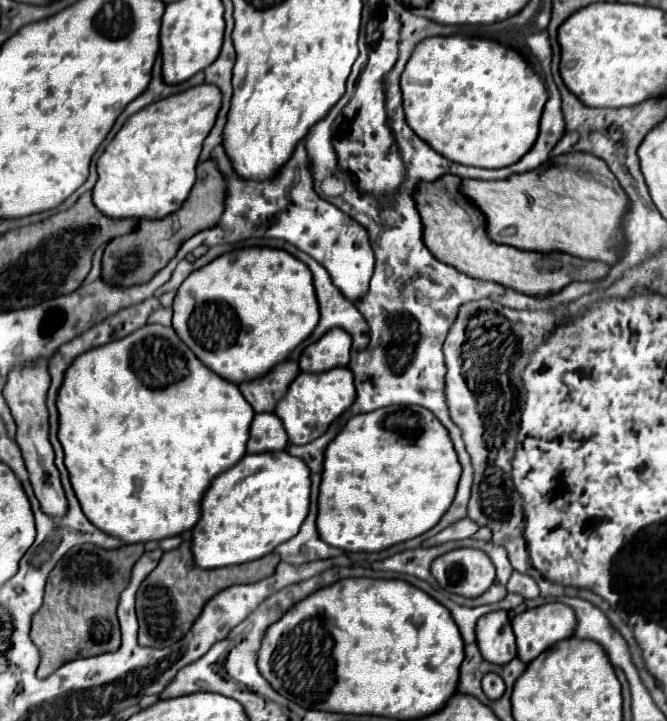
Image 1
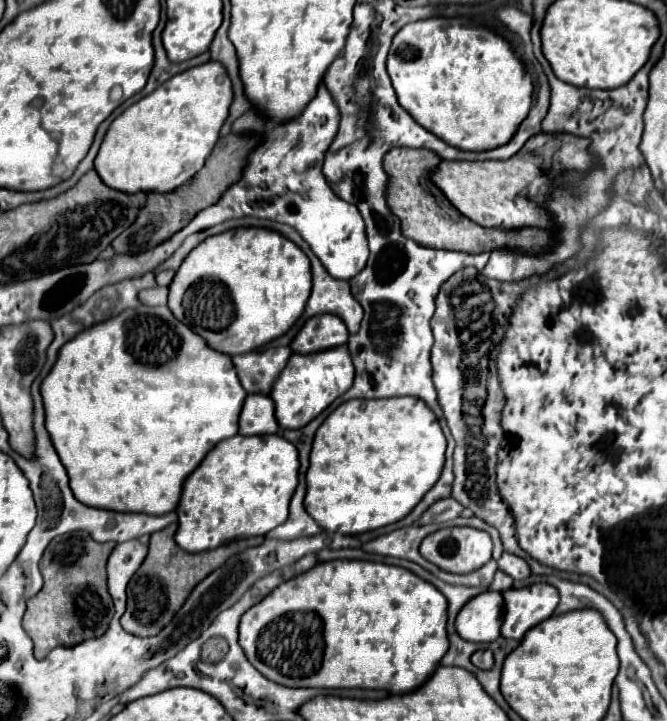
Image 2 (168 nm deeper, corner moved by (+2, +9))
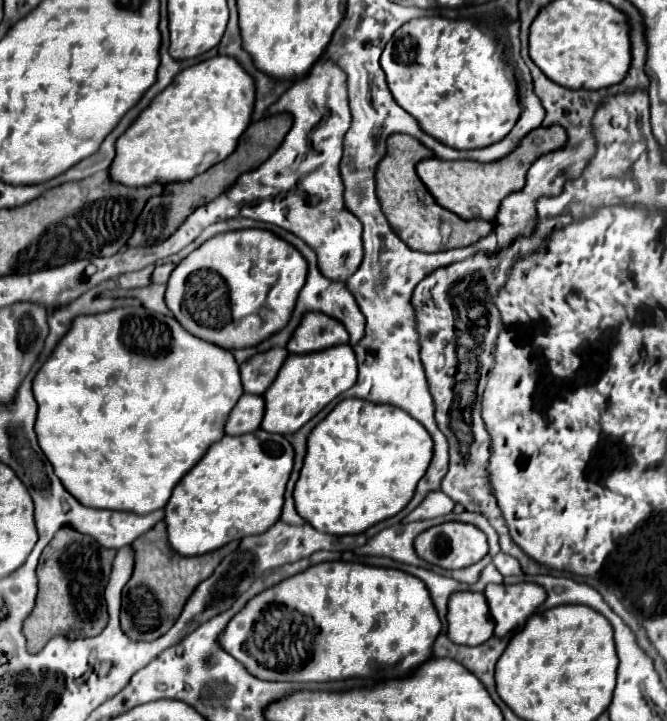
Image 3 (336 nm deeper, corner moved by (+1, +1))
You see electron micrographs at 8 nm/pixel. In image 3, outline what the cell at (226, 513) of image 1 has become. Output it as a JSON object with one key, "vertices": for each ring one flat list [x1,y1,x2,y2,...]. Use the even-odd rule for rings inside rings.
{"vertices":[[256,430,244,436,224,436,218,444,212,444,206,456,192,468,190,474,178,482,172,498,166,504,166,528,172,548,182,556,200,556,226,546,232,540,256,536,272,528,282,514,282,496,290,480,294,466,294,450,284,436]]}

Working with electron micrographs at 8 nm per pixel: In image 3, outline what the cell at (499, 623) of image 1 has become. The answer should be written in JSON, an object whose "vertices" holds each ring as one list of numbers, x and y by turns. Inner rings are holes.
{"vertices":[[456,592,448,602,448,638,454,644,478,646,494,634,488,600,480,592]]}

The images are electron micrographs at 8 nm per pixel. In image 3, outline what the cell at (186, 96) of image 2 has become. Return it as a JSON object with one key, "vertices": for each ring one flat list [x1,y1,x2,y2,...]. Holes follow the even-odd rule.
{"vertices":[[216,56,204,60,196,66,182,70,172,84,160,92,146,110,130,124,130,128,118,138,114,164,110,164,110,180,118,180,118,184,130,184,130,188,140,188,146,184,174,184,186,182,194,176,206,172,210,166,228,158,240,134,246,130,250,122,254,106,254,80,242,70,242,66,230,56]]}

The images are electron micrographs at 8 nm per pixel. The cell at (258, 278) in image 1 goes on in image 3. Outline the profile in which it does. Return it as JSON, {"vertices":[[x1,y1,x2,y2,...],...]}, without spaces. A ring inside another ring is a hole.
{"vertices":[[268,230,224,232,206,240,174,268,166,288,166,304,182,328,196,338,226,350,250,348,280,332,288,324,298,300,298,292,306,284,306,274,308,264,302,254,276,234]]}

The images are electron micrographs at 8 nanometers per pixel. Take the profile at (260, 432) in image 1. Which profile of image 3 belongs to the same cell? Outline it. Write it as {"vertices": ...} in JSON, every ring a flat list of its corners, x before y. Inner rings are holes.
{"vertices":[[244,394,228,418,226,434,230,436,250,434,262,426,262,416,264,416,264,398]]}

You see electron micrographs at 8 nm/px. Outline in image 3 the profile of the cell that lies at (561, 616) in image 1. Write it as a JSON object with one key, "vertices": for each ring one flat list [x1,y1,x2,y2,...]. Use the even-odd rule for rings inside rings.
{"vertices":[[520,582,512,586,488,584,484,596,496,624,494,634,498,638,510,638,522,630,528,618,544,604,546,590,534,582]]}

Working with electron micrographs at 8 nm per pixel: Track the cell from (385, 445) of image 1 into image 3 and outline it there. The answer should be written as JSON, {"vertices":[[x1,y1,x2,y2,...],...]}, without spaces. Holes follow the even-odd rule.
{"vertices":[[358,398,342,400,336,408,310,432,308,450,300,478,294,488,298,514,316,530,344,536,362,534,366,528,396,516,414,496,418,480,426,474,434,456,432,436,408,412,396,406,380,406]]}

